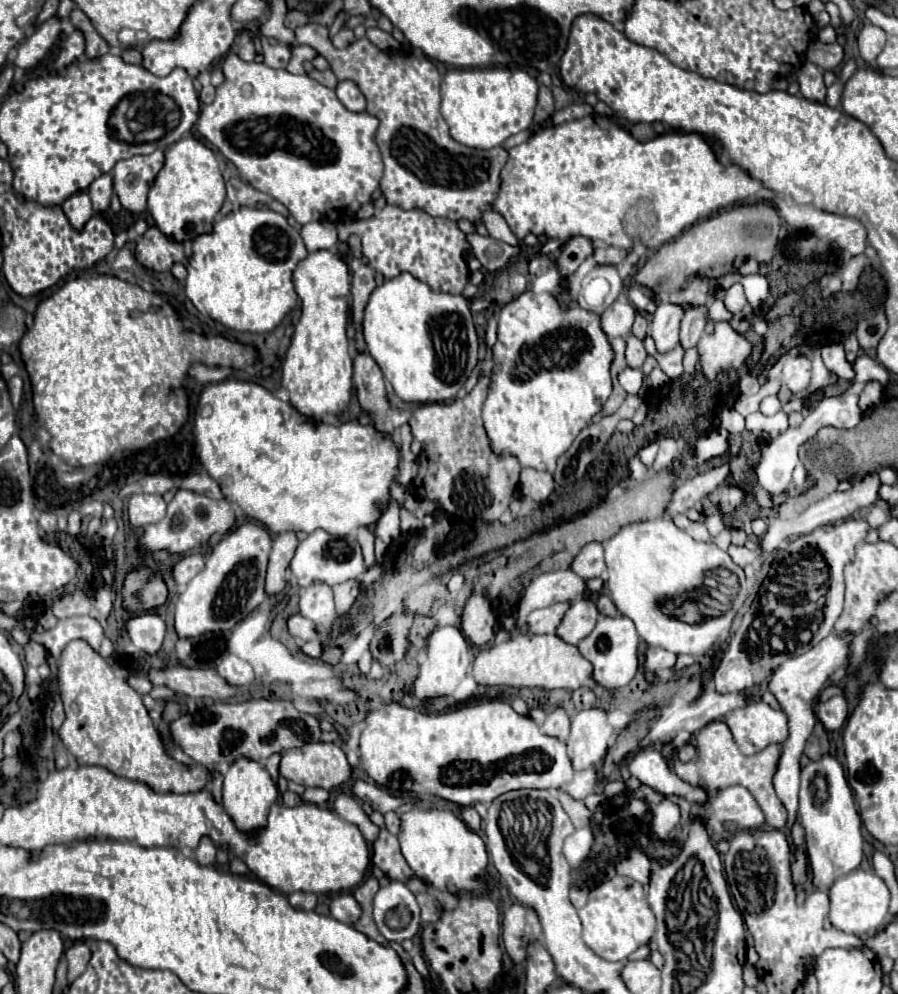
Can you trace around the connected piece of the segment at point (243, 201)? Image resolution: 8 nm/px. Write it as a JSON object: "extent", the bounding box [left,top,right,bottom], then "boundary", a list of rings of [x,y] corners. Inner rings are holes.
{"extent":[225,177,289,217],"boundary":[[[231,177],[231,179],[227,181],[227,193],[229,193],[229,195],[227,195],[227,201],[225,201],[225,209],[229,209],[229,211],[235,211],[235,209],[239,209],[239,207],[243,207],[243,205],[255,207],[257,203],[263,201],[263,205],[267,205],[269,209],[279,211],[279,213],[283,213],[285,217],[289,217],[289,211],[287,211],[285,205],[281,205],[279,201],[275,201],[271,195],[259,193],[257,189],[253,189],[251,185],[243,183],[243,181],[237,179],[237,177]]]}

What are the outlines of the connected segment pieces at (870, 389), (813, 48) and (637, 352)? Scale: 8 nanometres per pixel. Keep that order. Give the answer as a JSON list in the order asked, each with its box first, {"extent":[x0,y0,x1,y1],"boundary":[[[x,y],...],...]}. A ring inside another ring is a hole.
[{"extent":[859,381,882,411],"boundary":[[[878,381],[869,382],[859,396],[862,411],[878,406],[882,402],[882,385]]]},{"extent":[807,43,845,69],"boundary":[[[811,43],[809,49],[807,49],[807,59],[823,69],[835,69],[837,65],[843,63],[845,59],[845,51],[839,43],[833,43],[833,45],[825,45],[825,43]]]},{"extent":[627,335,647,369],"boundary":[[[631,335],[627,339],[627,365],[633,369],[641,369],[645,357],[647,357],[647,351],[645,351],[643,343],[635,335]]]}]

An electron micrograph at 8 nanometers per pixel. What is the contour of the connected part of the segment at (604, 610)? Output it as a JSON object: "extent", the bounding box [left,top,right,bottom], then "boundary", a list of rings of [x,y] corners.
{"extent":[595,593,617,617],"boundary":[[[601,593],[601,595],[597,597],[595,605],[597,605],[597,609],[599,609],[601,615],[607,615],[607,617],[615,617],[615,615],[617,615],[617,609],[615,609],[613,601],[611,601],[605,593]]]}

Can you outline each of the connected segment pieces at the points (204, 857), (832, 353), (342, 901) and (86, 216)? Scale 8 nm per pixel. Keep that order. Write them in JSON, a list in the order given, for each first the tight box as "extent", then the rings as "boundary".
[{"extent":[195,837,217,865],"boundary":[[[201,837],[199,845],[195,849],[195,859],[201,865],[213,865],[215,863],[215,853],[217,853],[217,845],[209,837]]]},{"extent":[821,343,855,380],"boundary":[[[831,343],[821,348],[821,357],[827,369],[840,379],[852,380],[855,372],[846,359],[842,343]]]},{"extent":[329,895,361,925],"boundary":[[[335,895],[329,903],[329,909],[333,919],[347,925],[353,925],[361,917],[361,907],[351,895]]]},{"extent":[63,193,93,231],"boundary":[[[75,193],[71,195],[65,203],[63,203],[63,213],[67,215],[71,227],[75,231],[83,229],[83,225],[93,217],[93,209],[91,209],[91,199],[87,193]]]}]

